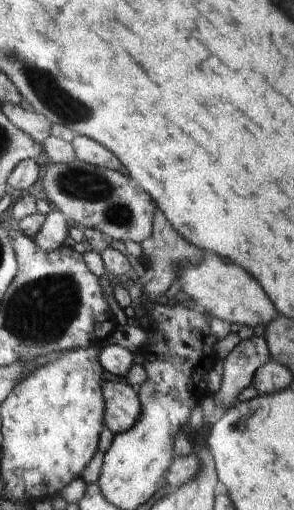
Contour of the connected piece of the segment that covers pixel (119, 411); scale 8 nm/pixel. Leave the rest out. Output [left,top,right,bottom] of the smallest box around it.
[104,377,143,435]

